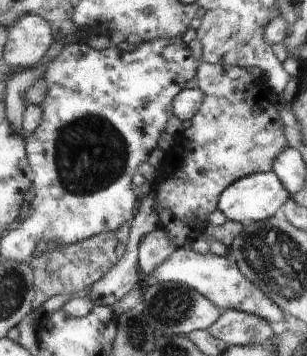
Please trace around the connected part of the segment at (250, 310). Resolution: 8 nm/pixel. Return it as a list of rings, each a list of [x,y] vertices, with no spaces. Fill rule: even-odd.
[[[177,248],[163,263],[153,270],[147,279],[141,279],[146,285],[156,282],[183,284],[196,294],[202,295],[207,301],[221,310],[237,310],[248,314],[258,315],[270,324],[284,321],[280,308],[264,293],[243,275],[237,264],[229,256],[216,256],[210,252],[206,255],[195,253],[190,248]]]

